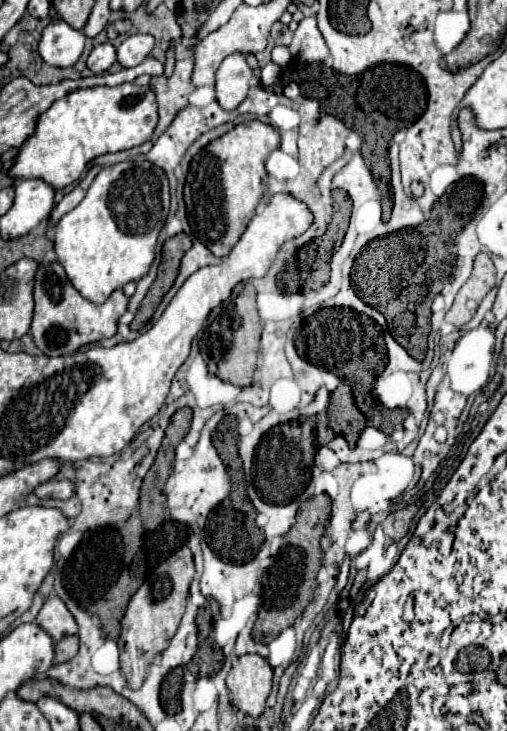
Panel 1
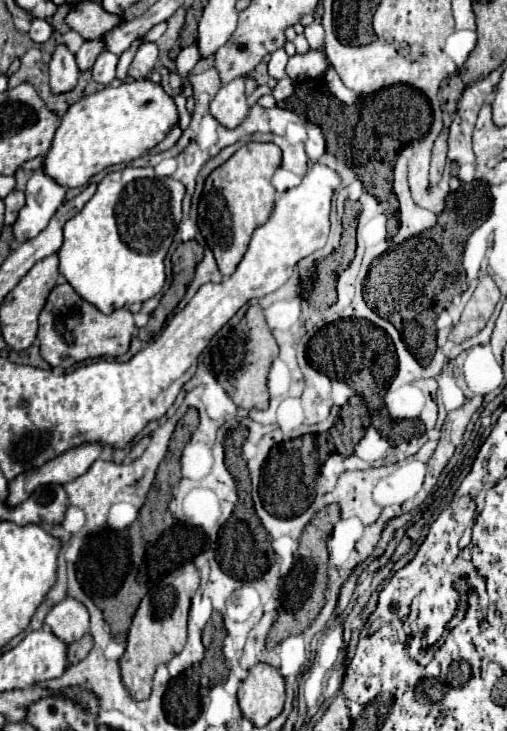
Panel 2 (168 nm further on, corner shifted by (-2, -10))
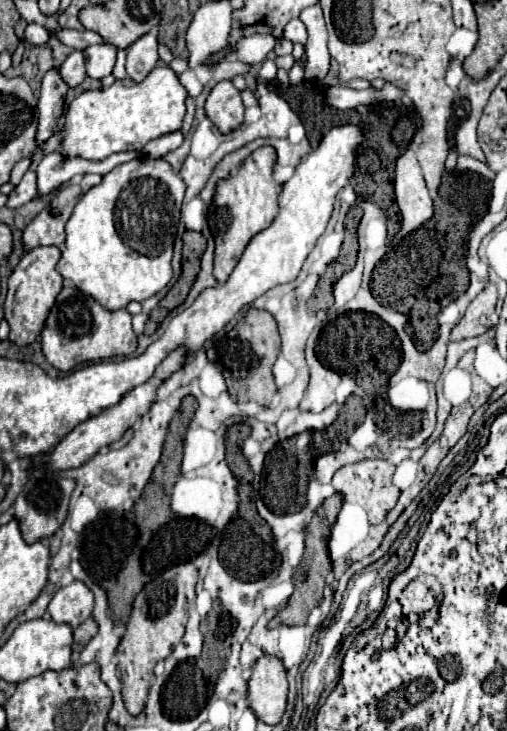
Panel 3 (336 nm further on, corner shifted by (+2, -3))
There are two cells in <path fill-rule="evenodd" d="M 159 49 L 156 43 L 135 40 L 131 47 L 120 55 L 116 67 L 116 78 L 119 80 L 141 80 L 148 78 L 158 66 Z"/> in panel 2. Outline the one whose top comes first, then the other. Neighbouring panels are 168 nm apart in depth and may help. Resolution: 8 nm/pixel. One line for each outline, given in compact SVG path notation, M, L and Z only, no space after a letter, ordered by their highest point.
M137 39L135 42L131 44L131 47L127 49L127 51L124 51L120 55L119 62L116 67L116 78L119 80L125 80L128 78L128 70L130 67L130 64L132 63L133 56L135 56L135 52L137 52L137 48L142 45L143 39Z
M143 41L133 56L128 70L128 78L132 80L148 78L158 66L158 55L159 49L156 43Z

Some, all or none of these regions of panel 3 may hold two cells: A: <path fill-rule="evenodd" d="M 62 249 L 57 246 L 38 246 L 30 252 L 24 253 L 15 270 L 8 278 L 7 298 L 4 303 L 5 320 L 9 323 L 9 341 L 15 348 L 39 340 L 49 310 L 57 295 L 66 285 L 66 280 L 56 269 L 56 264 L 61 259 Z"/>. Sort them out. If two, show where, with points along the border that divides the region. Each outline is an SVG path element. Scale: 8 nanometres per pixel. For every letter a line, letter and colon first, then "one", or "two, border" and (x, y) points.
A: one

